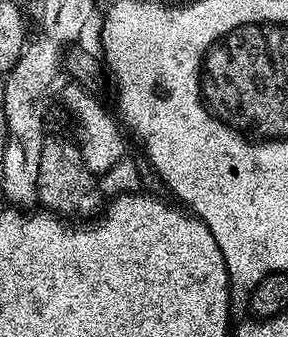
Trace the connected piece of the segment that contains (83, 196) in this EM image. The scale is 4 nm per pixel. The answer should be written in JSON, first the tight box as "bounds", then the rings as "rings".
{"bounds":[38,136,104,219],"rings":[[[47,136],[40,151],[38,180],[38,205],[43,210],[56,213],[63,219],[93,218],[104,205],[102,189],[98,183],[100,183],[99,178],[92,171],[88,171],[79,146],[73,140],[70,142],[66,137]]]}

